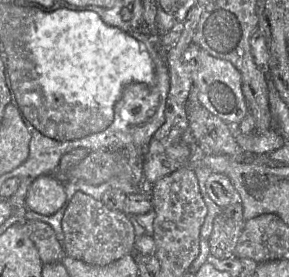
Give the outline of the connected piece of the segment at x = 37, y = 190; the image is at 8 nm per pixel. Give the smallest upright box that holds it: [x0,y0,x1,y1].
[25,174,65,216]

